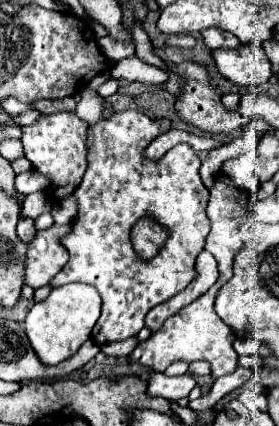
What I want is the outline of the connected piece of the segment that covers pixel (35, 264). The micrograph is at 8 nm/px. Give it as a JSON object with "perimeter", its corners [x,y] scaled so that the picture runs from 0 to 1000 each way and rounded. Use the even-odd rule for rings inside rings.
{"perimeter":[[[190,528],[183,538],[133,542],[125,561],[104,570],[90,664],[118,678],[176,669],[183,655],[247,613],[247,589],[226,580],[219,561],[254,547],[254,528]]]}

